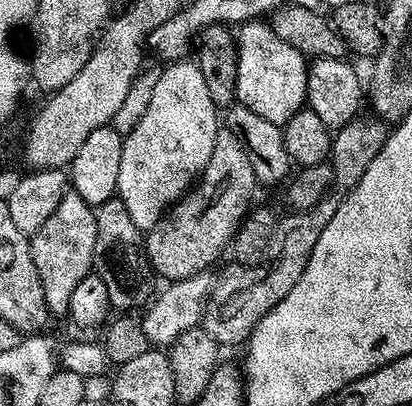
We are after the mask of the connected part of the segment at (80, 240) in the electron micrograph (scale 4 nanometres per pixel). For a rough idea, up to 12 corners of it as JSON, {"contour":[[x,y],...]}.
{"contour":[[68,190],[30,240],[47,310],[93,271],[95,208]]}

